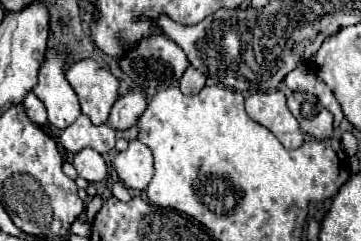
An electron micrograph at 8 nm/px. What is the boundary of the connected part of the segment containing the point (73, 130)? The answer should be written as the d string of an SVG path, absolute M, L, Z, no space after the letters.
M81 114L73 124L63 130L59 142L67 152L73 154L83 148L93 148L99 154L107 154L115 148L115 130L107 124L95 126L85 114Z

